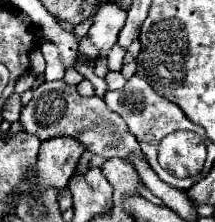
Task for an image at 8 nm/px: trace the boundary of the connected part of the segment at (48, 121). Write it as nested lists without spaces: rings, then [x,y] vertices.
[[[64,81],[42,83],[34,89],[32,101],[20,111],[20,123],[30,135],[36,135],[40,141],[58,137],[58,135],[72,135],[84,141],[86,149],[96,155],[116,155],[128,161],[130,153],[140,155],[140,145],[136,137],[128,131],[124,119],[110,111],[104,101],[96,95],[82,97],[74,85],[66,85]]]

